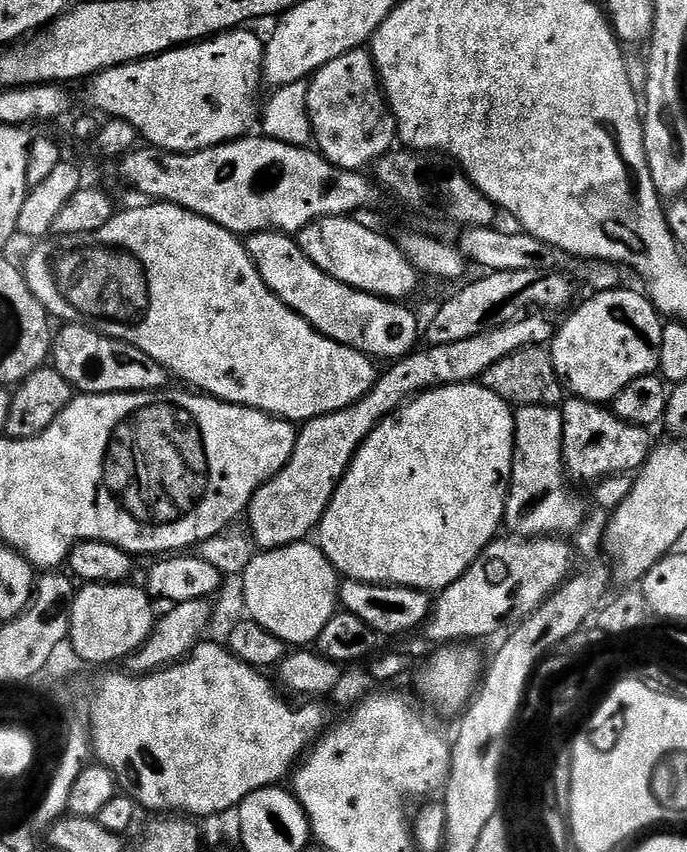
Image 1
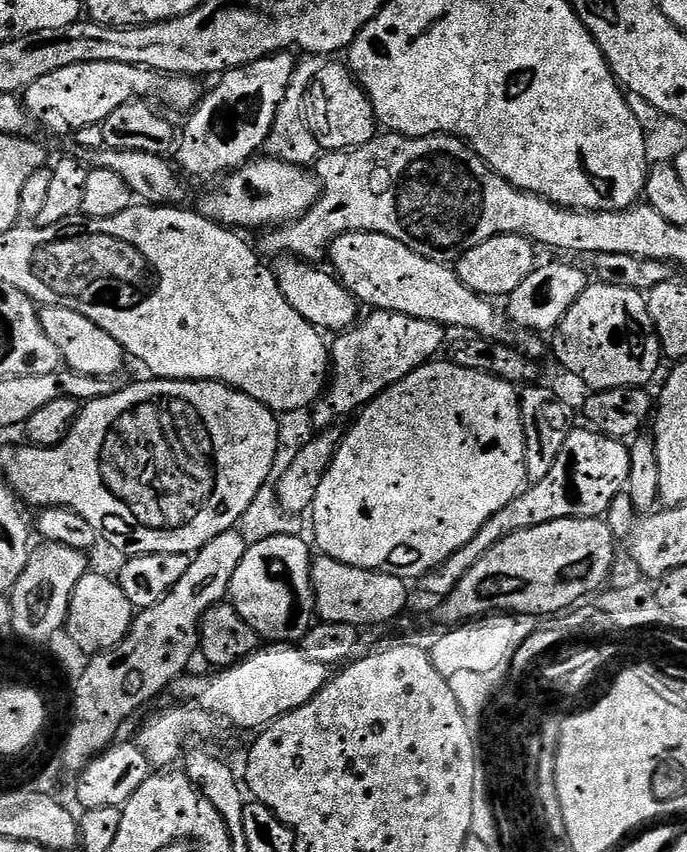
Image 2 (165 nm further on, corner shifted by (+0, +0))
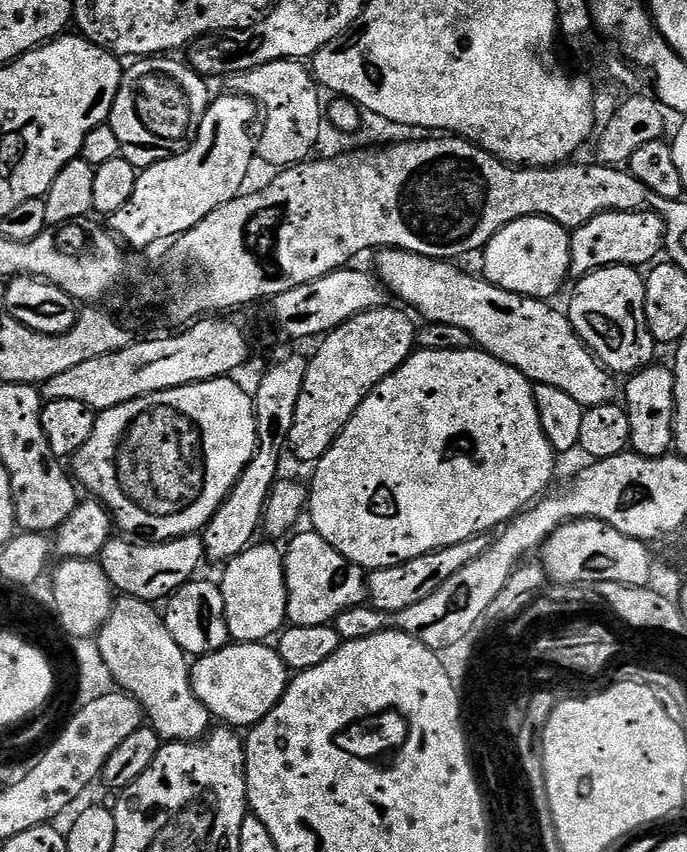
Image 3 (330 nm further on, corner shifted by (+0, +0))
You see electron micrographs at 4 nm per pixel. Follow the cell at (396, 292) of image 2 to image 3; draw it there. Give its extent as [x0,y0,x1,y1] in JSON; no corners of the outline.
[375,248,620,408]

